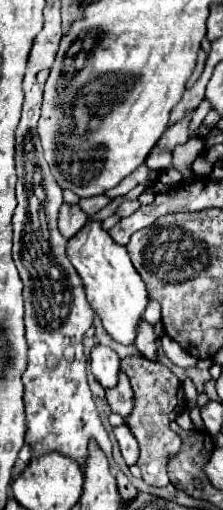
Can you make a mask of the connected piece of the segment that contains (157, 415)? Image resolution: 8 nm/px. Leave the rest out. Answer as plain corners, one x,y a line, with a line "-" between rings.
126,357
122,359
122,371
128,375
132,391
134,391
134,409
124,419
132,435
136,437
140,445
140,459
138,467
142,469
142,479
148,485
166,487
168,481
168,461
180,451
182,439
170,429
170,423
176,419
176,413
182,413
186,409
186,403
182,399
182,383
180,379
162,363
148,361
144,357

